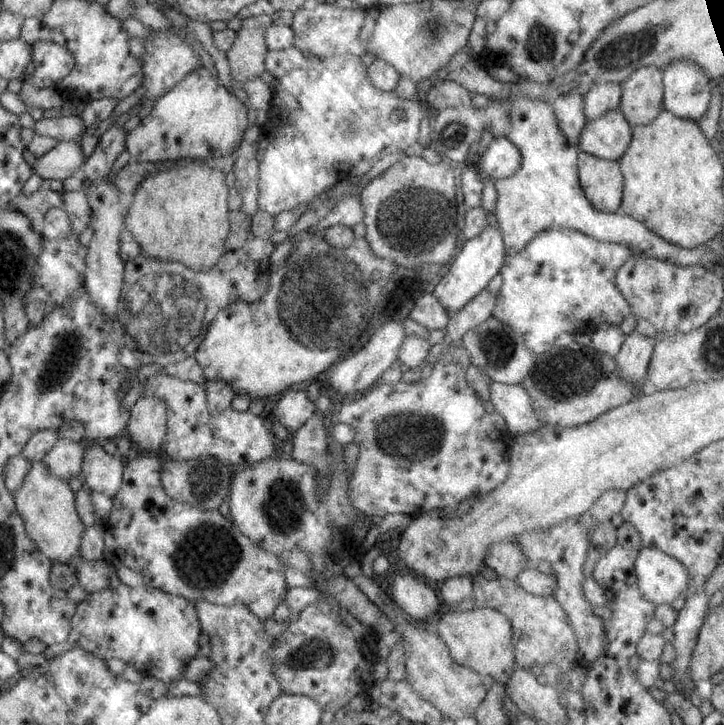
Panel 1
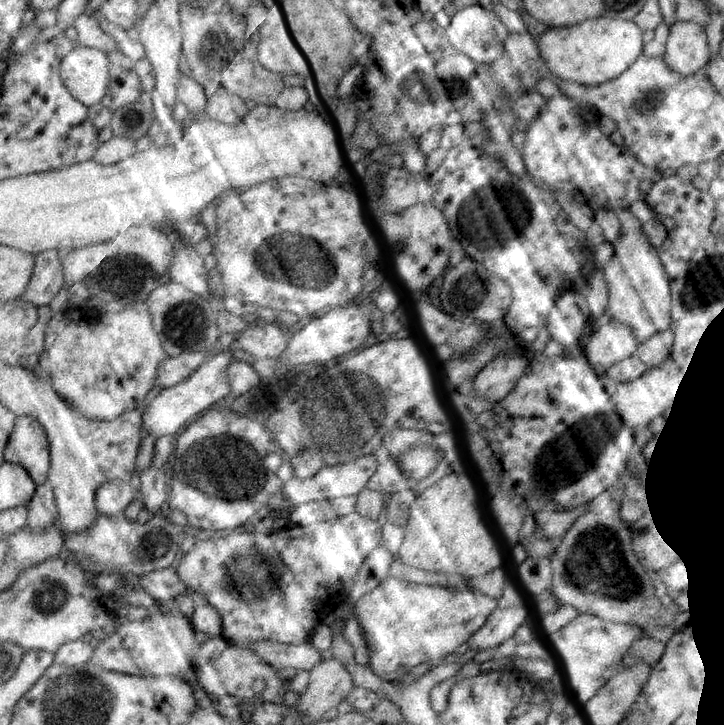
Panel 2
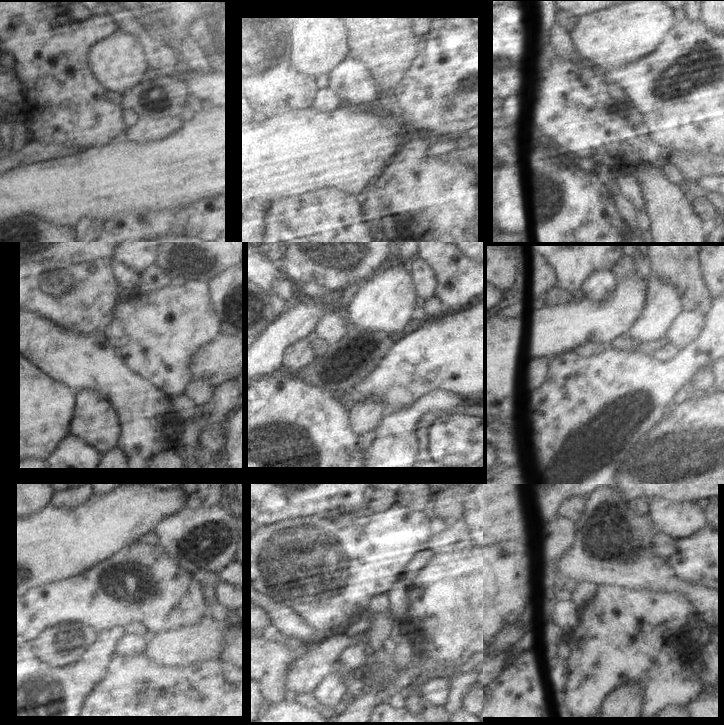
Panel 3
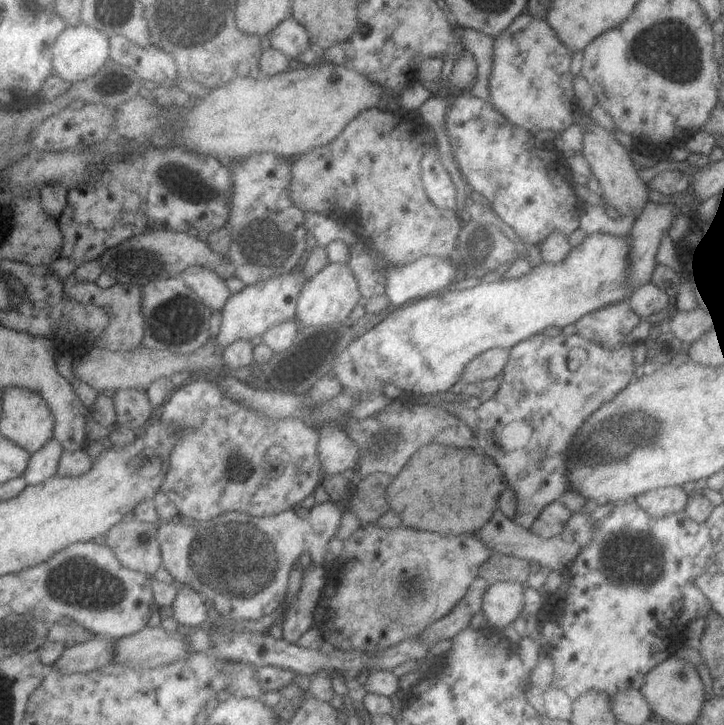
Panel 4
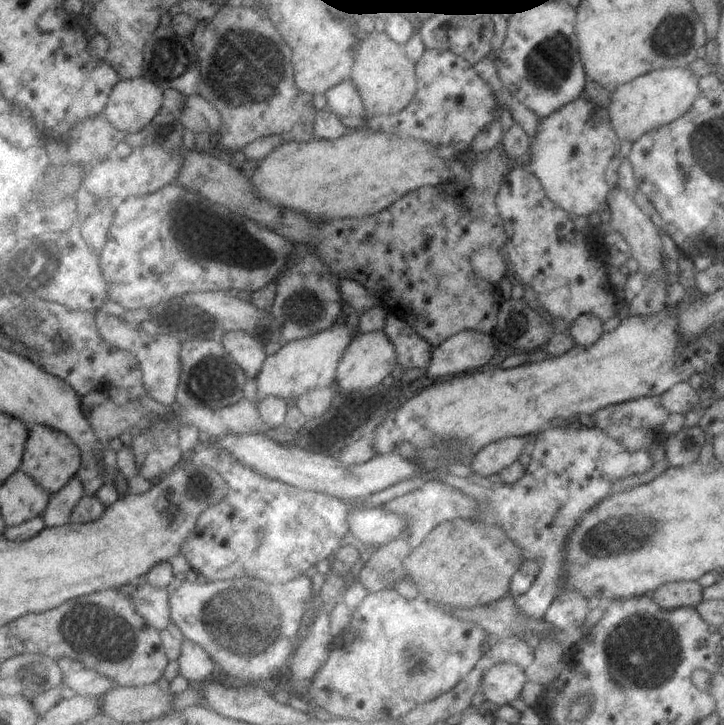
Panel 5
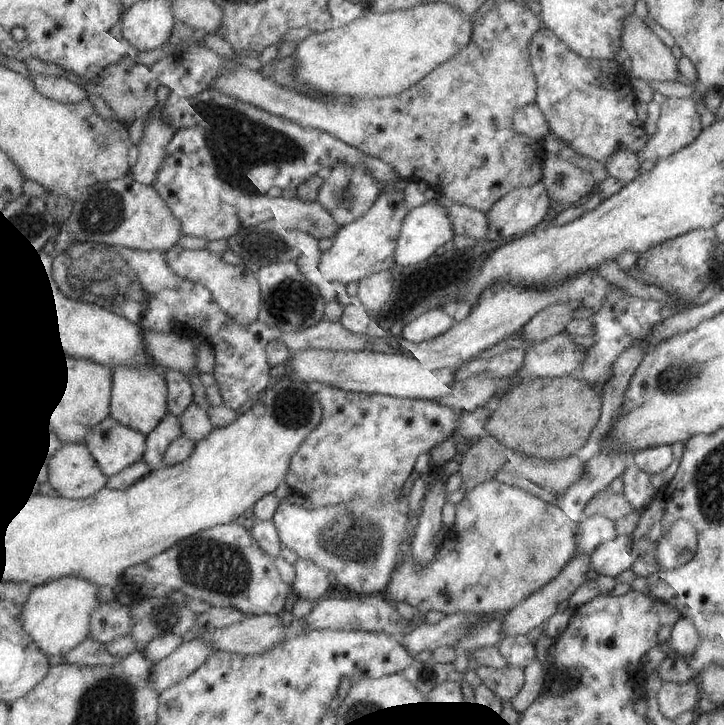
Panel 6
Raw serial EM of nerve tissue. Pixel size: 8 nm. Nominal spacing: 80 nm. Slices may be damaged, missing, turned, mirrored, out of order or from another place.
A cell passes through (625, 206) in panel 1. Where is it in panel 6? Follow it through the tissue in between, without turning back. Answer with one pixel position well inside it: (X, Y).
(72, 394)

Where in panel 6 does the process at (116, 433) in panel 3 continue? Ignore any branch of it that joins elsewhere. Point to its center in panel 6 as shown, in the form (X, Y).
(140, 397)

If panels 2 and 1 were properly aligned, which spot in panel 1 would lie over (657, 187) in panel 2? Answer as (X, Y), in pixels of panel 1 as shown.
(67, 627)

